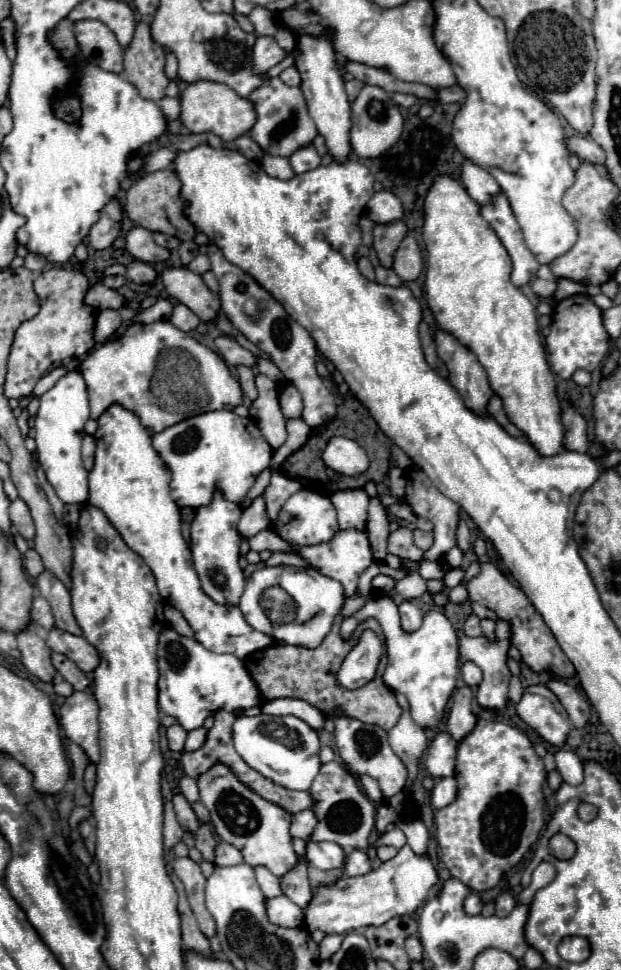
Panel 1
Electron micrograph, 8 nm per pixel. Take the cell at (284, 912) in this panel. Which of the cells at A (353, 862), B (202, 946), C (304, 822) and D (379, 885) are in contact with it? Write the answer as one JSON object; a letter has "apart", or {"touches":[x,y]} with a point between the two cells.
{"A":"apart","B":"apart","C":"apart","D":{"touches":[303,917]}}

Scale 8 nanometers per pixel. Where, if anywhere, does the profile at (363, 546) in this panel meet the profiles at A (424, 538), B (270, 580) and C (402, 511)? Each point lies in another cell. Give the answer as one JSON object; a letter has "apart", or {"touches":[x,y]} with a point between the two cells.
{"A":"apart","B":{"touches":[330,577]},"C":"apart"}

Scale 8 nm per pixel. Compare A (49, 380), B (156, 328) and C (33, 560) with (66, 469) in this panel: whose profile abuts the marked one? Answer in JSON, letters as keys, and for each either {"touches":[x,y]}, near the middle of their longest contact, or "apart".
{"A":{"touches":[57,380]},"B":{"touches":[87,391]},"C":"apart"}

